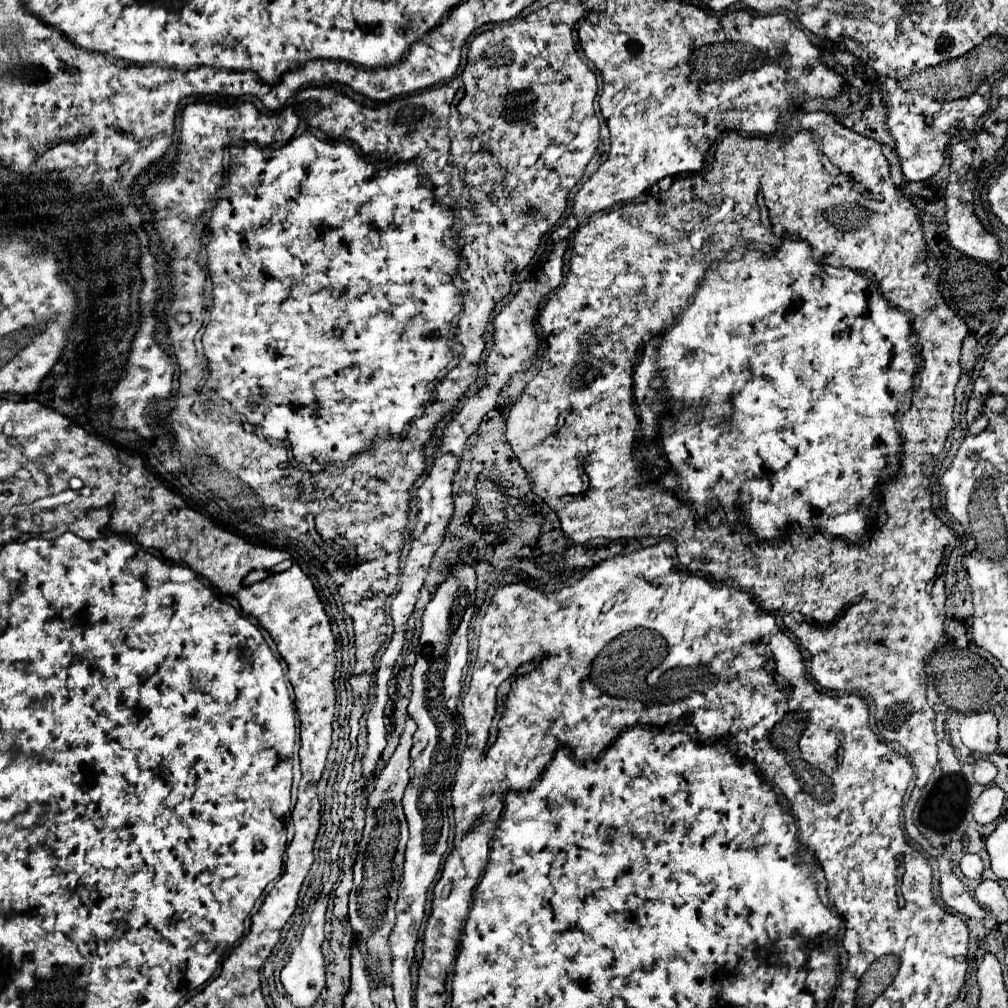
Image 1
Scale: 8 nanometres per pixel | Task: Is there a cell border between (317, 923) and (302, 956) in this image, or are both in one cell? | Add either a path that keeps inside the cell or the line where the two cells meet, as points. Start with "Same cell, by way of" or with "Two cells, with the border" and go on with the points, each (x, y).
Same cell, by way of (316, 940)

